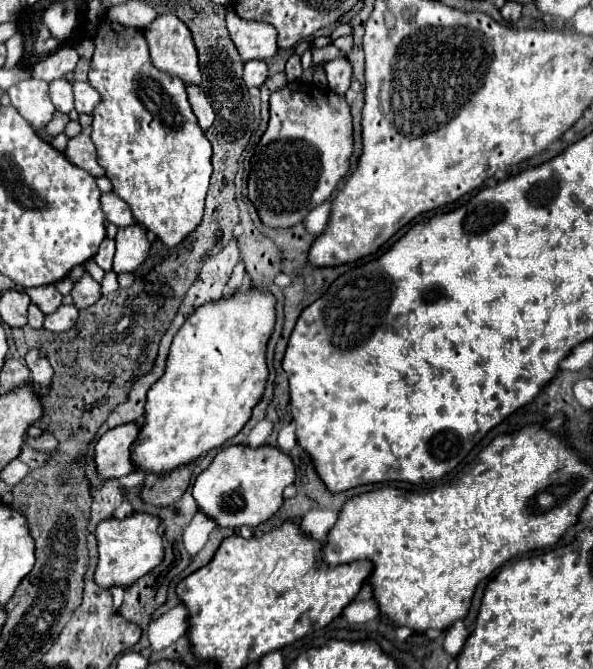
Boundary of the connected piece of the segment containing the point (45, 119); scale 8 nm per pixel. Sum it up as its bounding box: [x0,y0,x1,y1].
[8,77,54,133]

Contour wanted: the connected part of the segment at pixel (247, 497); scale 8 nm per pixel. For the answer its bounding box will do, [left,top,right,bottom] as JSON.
[192,445,294,527]

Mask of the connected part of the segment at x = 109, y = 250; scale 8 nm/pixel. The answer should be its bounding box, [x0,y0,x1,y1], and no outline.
[94,237,115,273]

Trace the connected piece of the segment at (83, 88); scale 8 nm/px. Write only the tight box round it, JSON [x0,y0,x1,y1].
[72,83,100,113]

